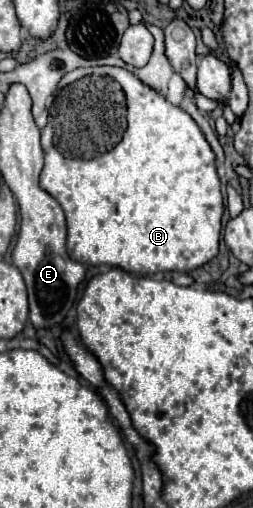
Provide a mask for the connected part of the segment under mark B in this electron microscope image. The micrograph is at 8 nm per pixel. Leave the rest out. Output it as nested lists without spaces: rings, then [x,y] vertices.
[[[96,66],[96,68],[78,68],[66,74],[56,90],[54,104],[50,106],[50,120],[42,130],[42,150],[44,150],[44,170],[40,174],[40,186],[54,196],[68,222],[68,254],[76,262],[82,264],[108,264],[120,266],[130,274],[154,274],[154,272],[190,272],[206,262],[210,262],[220,248],[220,230],[222,230],[222,214],[224,214],[224,200],[220,192],[220,178],[216,172],[216,156],[206,142],[198,124],[178,106],[170,104],[162,94],[154,88],[144,84],[126,68],[114,66]]]

